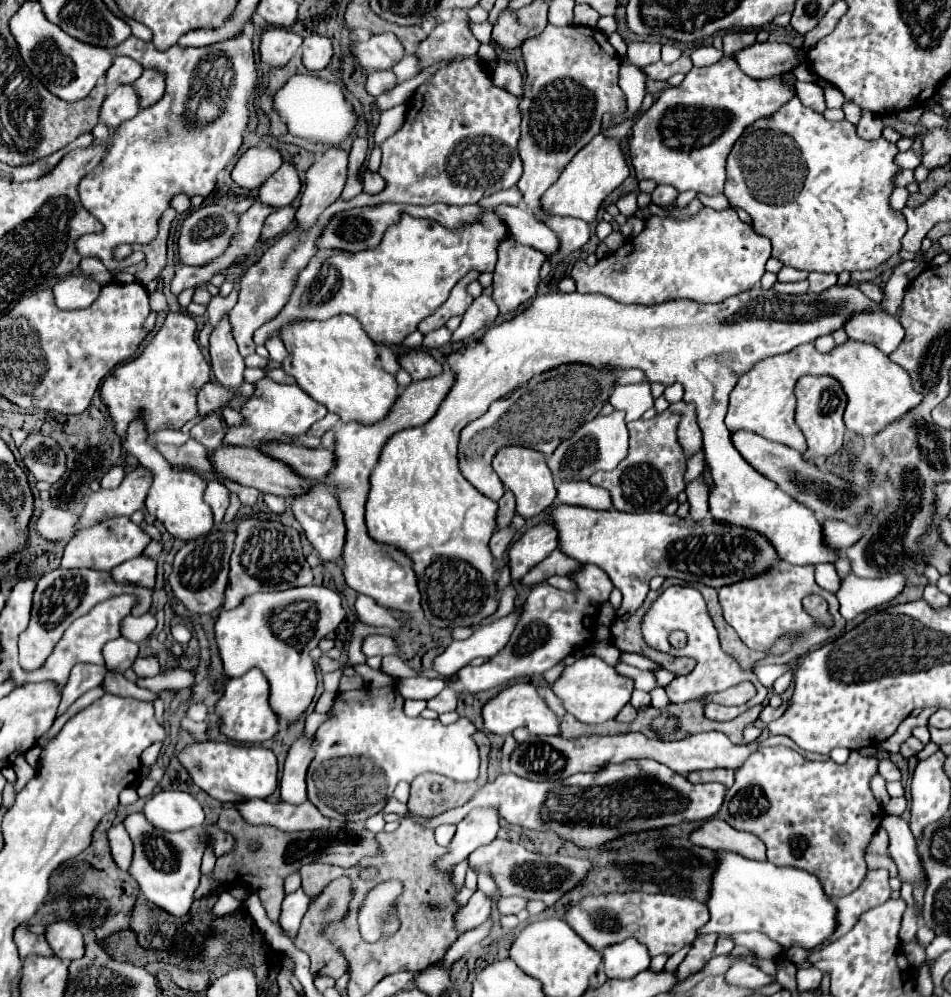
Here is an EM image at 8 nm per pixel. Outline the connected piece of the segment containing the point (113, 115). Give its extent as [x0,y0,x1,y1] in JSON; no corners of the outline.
[101,86,139,128]

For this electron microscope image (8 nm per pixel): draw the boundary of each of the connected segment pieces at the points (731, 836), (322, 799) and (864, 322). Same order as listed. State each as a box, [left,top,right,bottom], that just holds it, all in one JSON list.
[[691,820,767,860],[307,686,479,822],[845,314,903,354]]

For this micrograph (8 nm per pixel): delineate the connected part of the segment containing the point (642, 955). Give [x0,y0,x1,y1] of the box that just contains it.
[603,938,651,978]

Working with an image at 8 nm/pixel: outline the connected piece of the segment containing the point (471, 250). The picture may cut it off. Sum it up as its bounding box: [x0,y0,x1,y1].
[255,210,509,346]

